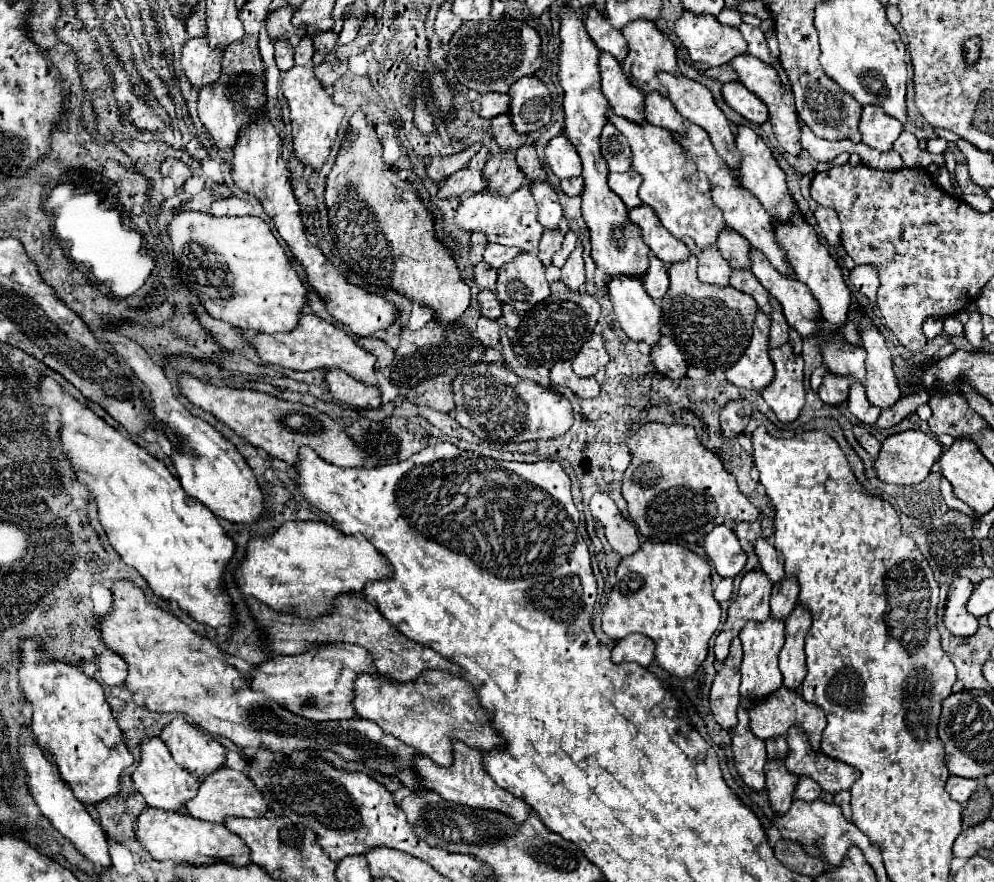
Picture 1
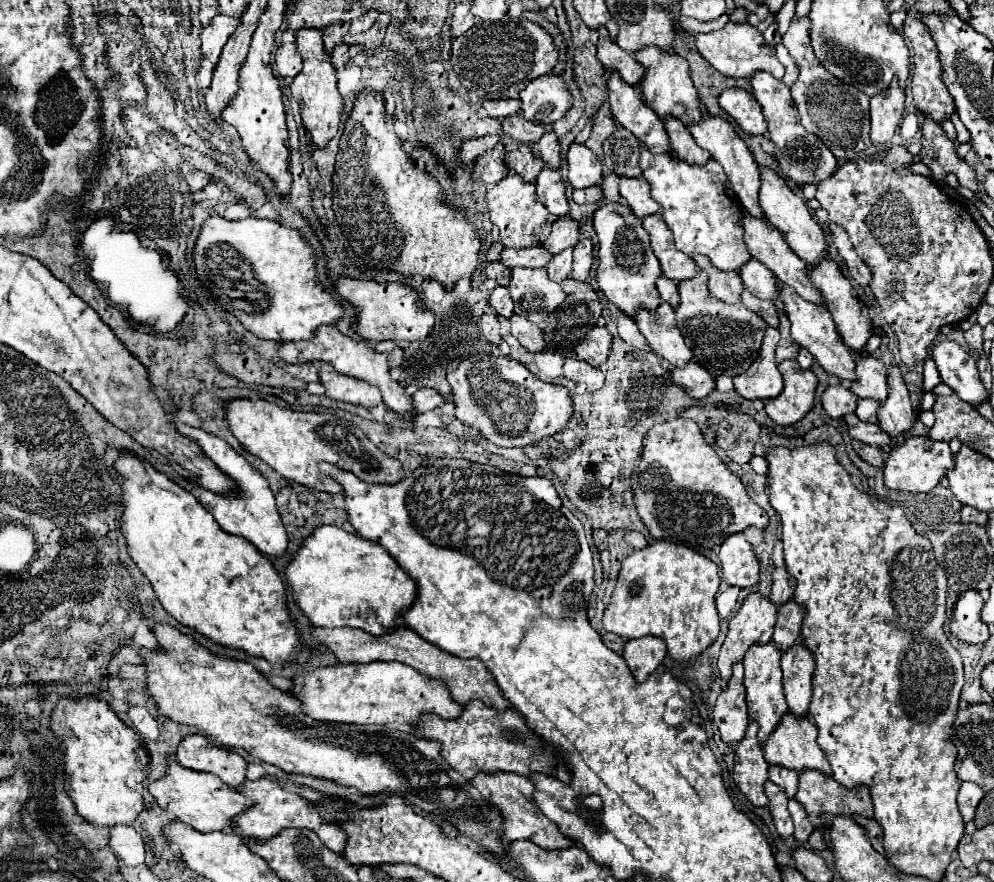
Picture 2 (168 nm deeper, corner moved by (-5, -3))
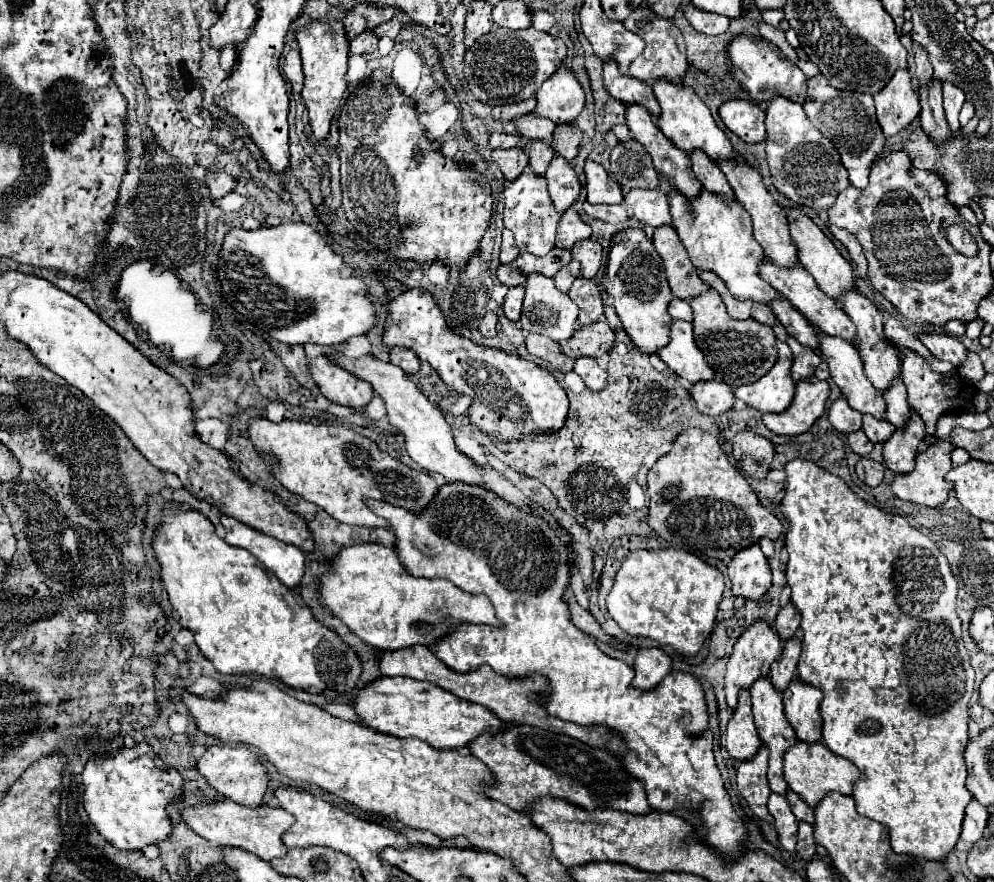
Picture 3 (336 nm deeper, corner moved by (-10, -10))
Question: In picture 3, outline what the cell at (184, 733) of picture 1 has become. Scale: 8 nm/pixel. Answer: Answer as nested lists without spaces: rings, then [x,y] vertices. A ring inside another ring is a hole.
[[[210,746],[198,760],[198,772],[208,778],[208,782],[226,798],[242,806],[260,806],[268,788],[268,770],[262,758],[244,746]]]

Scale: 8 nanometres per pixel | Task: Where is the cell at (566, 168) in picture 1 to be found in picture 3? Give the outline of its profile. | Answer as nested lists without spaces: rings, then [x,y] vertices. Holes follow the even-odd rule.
[[[586,160],[584,174],[586,174],[586,190],[588,190],[590,204],[620,204],[622,202],[624,194],[620,186],[608,176],[608,172],[600,164]]]

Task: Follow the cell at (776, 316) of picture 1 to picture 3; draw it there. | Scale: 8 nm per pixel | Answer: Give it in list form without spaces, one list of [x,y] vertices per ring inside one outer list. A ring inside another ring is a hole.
[[[788,336],[786,344],[790,346],[790,350],[792,350],[792,354],[794,354],[792,378],[794,378],[796,382],[810,378],[810,376],[814,374],[816,366],[822,362],[822,360],[820,360],[820,356],[818,356],[814,350],[810,350],[810,348],[804,348],[804,346],[802,346],[798,340],[794,340],[792,336]]]

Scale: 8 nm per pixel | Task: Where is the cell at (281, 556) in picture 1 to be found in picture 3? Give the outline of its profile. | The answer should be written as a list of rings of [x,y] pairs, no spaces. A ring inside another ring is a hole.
[[[382,544],[344,548],[332,570],[322,578],[320,602],[364,642],[382,650],[400,650],[416,644],[432,646],[444,636],[450,636],[464,622],[500,624],[486,596],[462,592],[448,580],[416,578],[402,566],[396,550]]]

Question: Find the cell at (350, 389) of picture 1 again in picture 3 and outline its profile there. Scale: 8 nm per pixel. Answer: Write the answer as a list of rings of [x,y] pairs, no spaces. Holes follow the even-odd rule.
[[[318,356],[308,362],[308,370],[316,380],[320,392],[334,404],[362,408],[372,400],[372,386],[352,372],[340,368],[332,358]]]

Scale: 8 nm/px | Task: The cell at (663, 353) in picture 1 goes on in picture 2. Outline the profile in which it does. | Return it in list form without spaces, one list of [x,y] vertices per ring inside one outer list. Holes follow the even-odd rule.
[[[689,361],[685,367],[675,367],[671,369],[671,379],[685,389],[687,395],[693,399],[703,399],[705,395],[711,393],[715,379],[695,361]]]

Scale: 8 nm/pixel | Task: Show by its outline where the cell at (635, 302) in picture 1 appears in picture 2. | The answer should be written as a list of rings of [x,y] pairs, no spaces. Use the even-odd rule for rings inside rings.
[[[661,303],[653,311],[639,307],[633,319],[655,355],[667,359],[673,367],[681,367],[693,359],[693,353],[689,353],[689,347],[683,343],[675,325],[673,307],[667,303]]]

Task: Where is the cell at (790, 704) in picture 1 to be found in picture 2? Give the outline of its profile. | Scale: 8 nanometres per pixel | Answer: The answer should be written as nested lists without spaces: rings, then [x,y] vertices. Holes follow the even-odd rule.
[[[787,711],[779,725],[773,729],[771,737],[763,743],[763,751],[765,751],[765,759],[771,765],[785,765],[789,769],[795,769],[797,773],[801,769],[817,769],[821,773],[831,775],[831,765],[825,761],[825,753],[821,751],[821,747],[817,745],[817,727],[807,719],[807,717],[797,717],[791,711]]]

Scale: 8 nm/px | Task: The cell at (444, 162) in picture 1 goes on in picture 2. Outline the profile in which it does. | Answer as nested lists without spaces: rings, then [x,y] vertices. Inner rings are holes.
[[[497,135],[493,137],[481,137],[481,139],[473,139],[473,141],[465,141],[461,147],[459,147],[459,161],[461,161],[461,167],[471,167],[473,161],[487,149],[491,149],[495,143],[499,141]]]

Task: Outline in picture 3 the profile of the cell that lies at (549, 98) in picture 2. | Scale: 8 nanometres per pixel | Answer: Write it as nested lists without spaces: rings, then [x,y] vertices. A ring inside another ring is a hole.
[[[560,66],[538,90],[536,94],[536,114],[552,120],[554,124],[572,122],[584,108],[584,90],[568,68]]]

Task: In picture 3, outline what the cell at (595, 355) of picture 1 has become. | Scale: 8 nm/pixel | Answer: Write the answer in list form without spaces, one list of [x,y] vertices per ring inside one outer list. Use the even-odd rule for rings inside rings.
[[[606,320],[594,322],[590,326],[580,326],[574,330],[574,336],[562,346],[562,352],[570,358],[592,356],[598,358],[608,352],[614,344],[614,332],[610,330]]]

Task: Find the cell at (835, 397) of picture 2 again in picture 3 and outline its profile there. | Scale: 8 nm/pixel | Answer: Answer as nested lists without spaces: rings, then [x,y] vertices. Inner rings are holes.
[[[838,398],[832,402],[832,406],[828,408],[828,420],[830,424],[842,432],[842,434],[850,434],[862,428],[862,414],[852,410],[846,402],[846,398]]]

